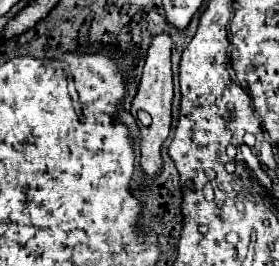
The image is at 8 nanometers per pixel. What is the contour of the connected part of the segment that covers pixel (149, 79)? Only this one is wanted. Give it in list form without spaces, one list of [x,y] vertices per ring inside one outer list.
[[[166,33],[154,35],[154,41],[150,43],[148,49],[148,57],[146,57],[146,65],[144,65],[144,73],[138,85],[138,93],[134,97],[134,107],[132,113],[136,113],[138,109],[144,109],[152,115],[152,123],[148,127],[142,127],[142,143],[140,143],[140,165],[148,175],[156,175],[160,171],[160,147],[168,137],[170,131],[170,107],[172,107],[172,71],[170,71],[170,53],[172,53],[172,37]]]

